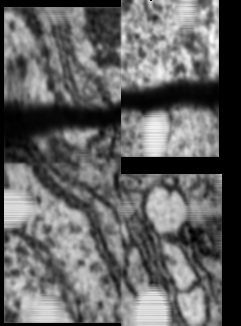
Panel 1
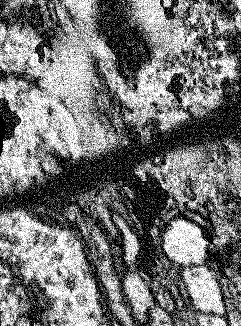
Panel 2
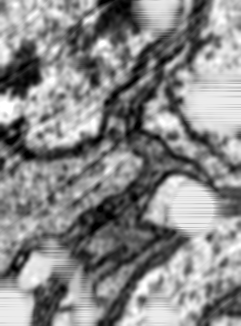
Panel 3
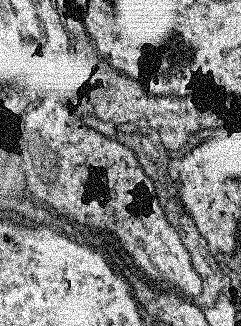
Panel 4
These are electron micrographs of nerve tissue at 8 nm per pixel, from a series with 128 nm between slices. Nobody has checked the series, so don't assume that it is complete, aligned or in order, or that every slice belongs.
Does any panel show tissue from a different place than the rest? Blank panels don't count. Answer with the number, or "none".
none

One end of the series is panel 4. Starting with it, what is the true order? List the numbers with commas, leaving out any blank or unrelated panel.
4, 3, 2, 1

